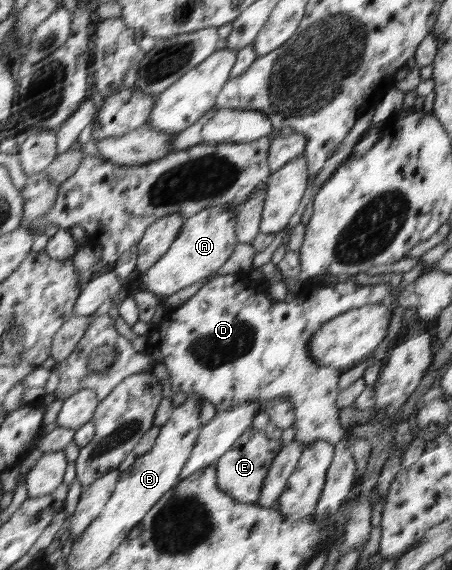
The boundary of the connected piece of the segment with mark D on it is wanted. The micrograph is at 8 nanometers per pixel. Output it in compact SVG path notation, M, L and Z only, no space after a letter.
M240 271L226 275L218 274L216 277L212 278L212 281L208 281L204 284L199 291L193 297L190 297L183 305L168 311L165 318L157 326L153 327L148 338L150 346L145 351L145 354L149 355L151 359L154 359L156 364L165 363L166 367L170 369L172 372L173 392L182 391L182 393L187 393L189 396L203 396L206 401L213 403L217 412L234 408L237 405L247 402L254 402L257 399L266 401L266 399L276 399L276 397L282 397L283 395L282 399L288 399L294 406L295 418L293 425L296 427L296 433L294 433L293 441L309 444L316 440L326 440L336 445L348 433L347 428L342 428L340 425L340 420L338 419L339 409L335 406L336 400L338 399L337 395L339 394L337 386L338 379L342 370L340 368L316 363L311 358L311 341L314 339L315 333L318 332L324 324L334 320L338 316L342 316L343 313L362 308L364 305L388 301L392 293L392 285L390 281L376 285L354 285L352 281L330 285L323 284L323 286L319 288L319 292L308 297L302 305L298 305L296 301L292 301L292 297L285 301L280 301L280 297L272 297L272 289L268 287L268 279L252 280L249 271Z

